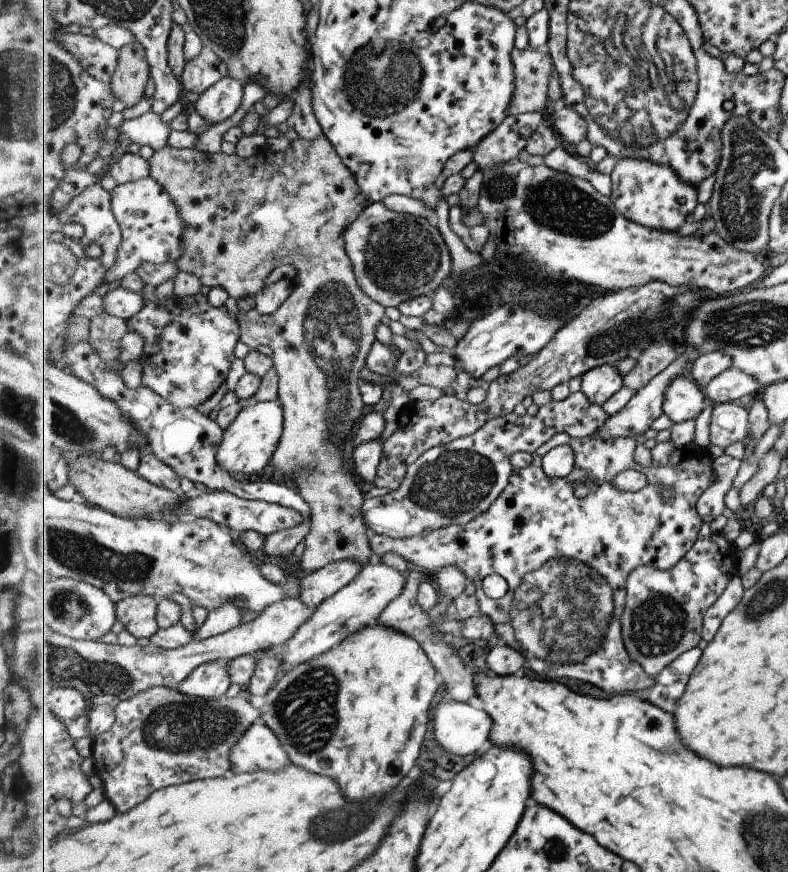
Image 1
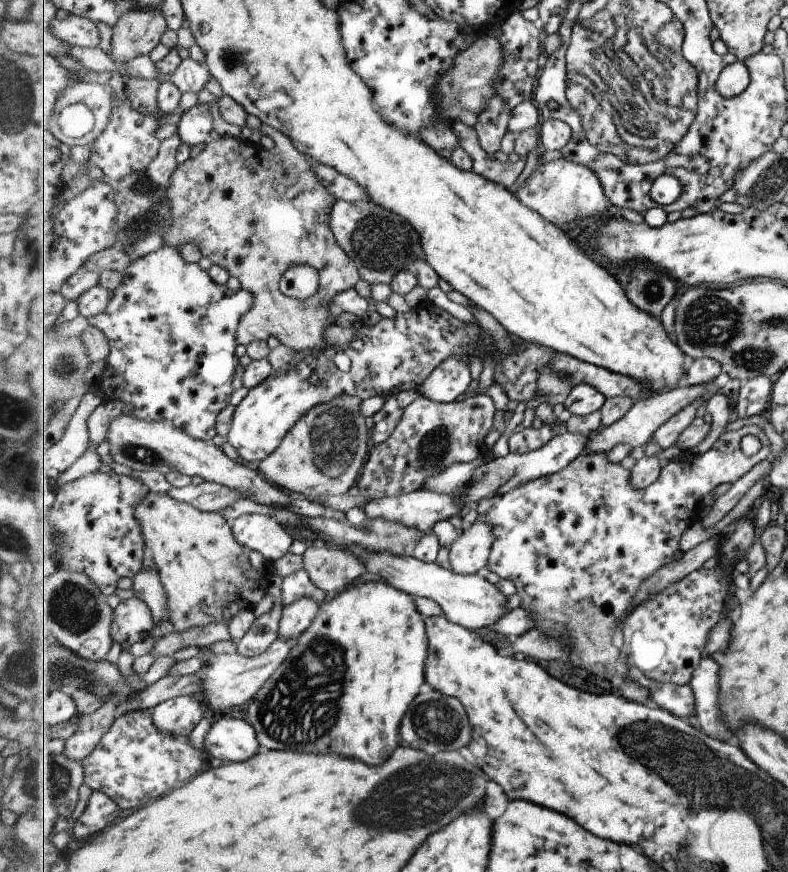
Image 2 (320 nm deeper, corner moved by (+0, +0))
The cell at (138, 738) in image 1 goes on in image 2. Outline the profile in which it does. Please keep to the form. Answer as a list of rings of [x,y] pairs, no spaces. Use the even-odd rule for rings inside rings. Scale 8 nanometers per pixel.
[[[135,711],[120,715],[106,734],[101,738],[101,743],[95,747],[93,753],[85,758],[84,784],[93,791],[100,791],[109,796],[122,810],[135,810],[148,806],[149,802],[157,800],[169,794],[171,791],[181,788],[186,783],[194,780],[201,768],[205,766],[203,754],[189,744],[187,737],[173,737],[162,734],[154,724],[152,714],[149,711]]]

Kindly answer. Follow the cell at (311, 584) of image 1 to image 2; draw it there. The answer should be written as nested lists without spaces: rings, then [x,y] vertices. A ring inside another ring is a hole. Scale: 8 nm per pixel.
[[[297,598],[293,604],[282,610],[279,636],[299,639],[307,631],[317,614],[321,612],[321,604],[313,598]]]

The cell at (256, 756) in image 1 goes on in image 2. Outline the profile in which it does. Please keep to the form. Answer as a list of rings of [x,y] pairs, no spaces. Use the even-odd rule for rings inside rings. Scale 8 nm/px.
[[[224,717],[212,724],[203,748],[215,759],[241,763],[253,759],[261,747],[250,723]]]

